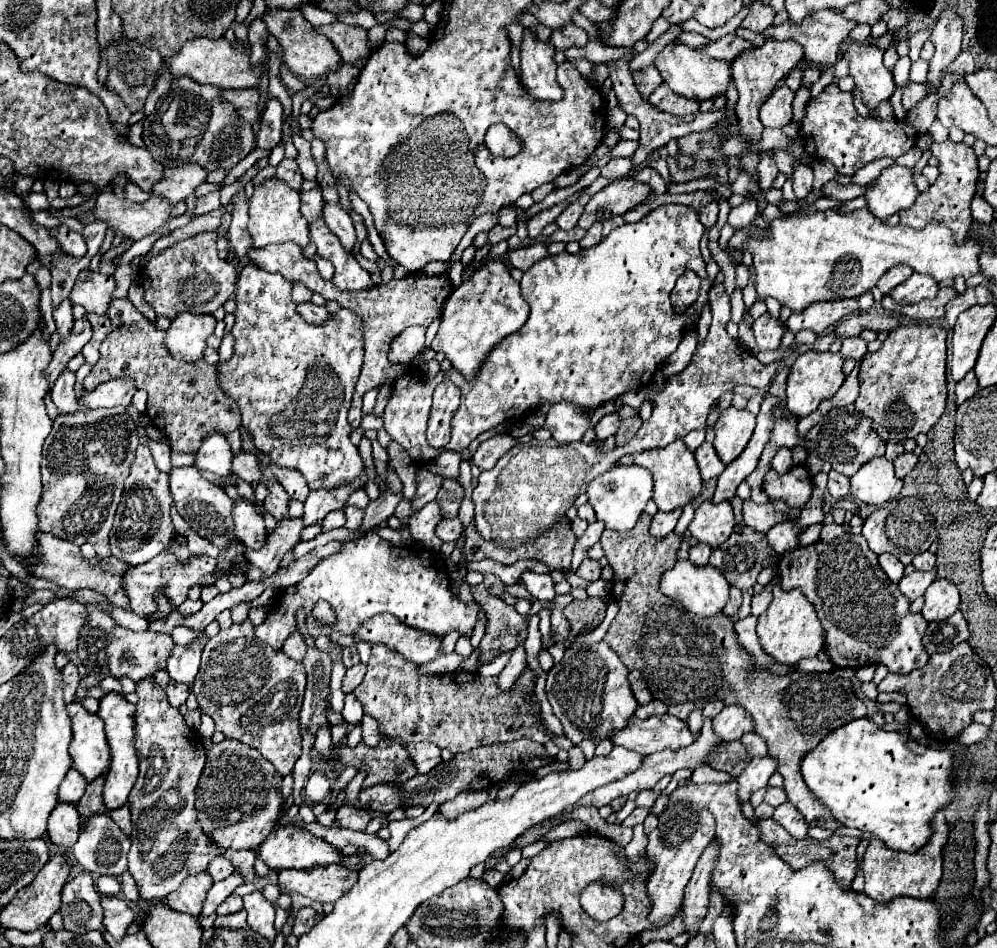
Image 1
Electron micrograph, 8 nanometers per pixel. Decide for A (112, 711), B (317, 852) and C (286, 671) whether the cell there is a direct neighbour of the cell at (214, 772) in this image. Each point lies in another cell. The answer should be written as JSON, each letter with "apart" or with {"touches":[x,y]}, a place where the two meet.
{"A":"apart","B":{"touches":[265,837]},"C":{"touches":[257,751]}}

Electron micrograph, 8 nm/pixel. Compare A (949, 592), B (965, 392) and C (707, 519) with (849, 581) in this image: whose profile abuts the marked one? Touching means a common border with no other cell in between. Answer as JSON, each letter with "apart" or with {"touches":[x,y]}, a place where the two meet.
{"A":{"touches":[923,617]},"B":"apart","C":"apart"}

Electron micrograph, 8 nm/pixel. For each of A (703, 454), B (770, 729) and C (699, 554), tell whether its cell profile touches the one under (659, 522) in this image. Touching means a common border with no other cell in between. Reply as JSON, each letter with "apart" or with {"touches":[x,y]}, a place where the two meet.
{"A":"apart","B":{"touches":[656,536]},"C":"apart"}

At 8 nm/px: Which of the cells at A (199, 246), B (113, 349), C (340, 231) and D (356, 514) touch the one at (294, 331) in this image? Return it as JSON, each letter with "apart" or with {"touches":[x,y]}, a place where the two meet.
{"A":{"touches":[236,282]},"B":{"touches":[228,396]},"C":"apart","D":"apart"}

